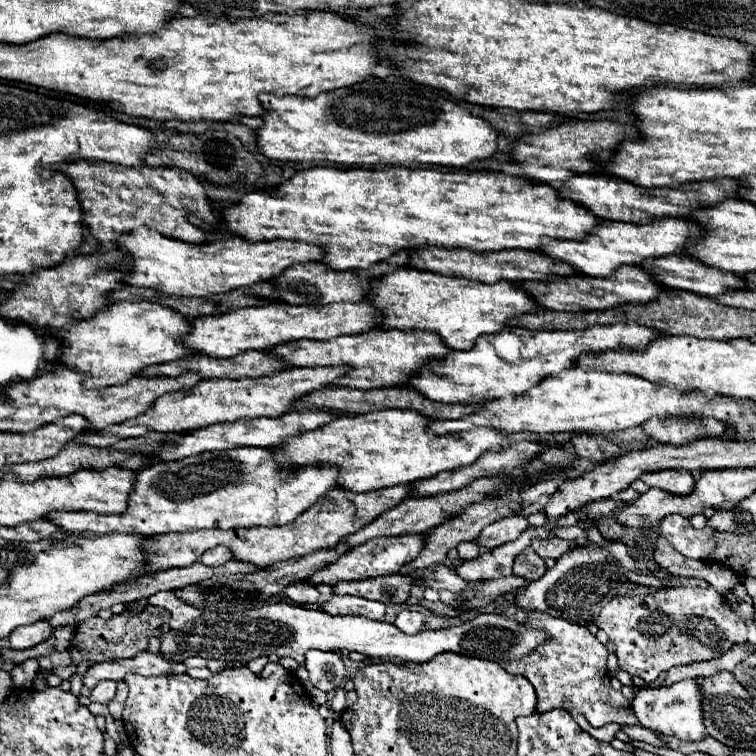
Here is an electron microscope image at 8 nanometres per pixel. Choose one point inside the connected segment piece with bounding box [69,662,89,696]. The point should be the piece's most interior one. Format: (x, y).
(76, 680)

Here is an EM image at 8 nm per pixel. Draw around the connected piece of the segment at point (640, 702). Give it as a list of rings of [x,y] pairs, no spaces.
[[[687,678],[671,686],[643,686],[635,688],[633,712],[641,726],[659,732],[663,736],[675,736],[681,740],[705,740],[707,728],[703,724],[703,692],[701,680]]]

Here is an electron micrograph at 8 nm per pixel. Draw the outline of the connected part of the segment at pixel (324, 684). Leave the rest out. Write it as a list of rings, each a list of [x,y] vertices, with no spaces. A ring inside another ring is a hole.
[[[307,652],[305,664],[309,670],[309,678],[315,688],[323,692],[333,692],[335,688],[343,686],[345,680],[345,666],[339,654],[335,652]]]

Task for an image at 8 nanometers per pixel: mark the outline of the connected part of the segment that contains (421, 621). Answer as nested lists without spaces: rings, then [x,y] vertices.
[[[413,606],[413,608],[405,608],[399,612],[399,616],[395,618],[395,624],[397,628],[401,628],[403,632],[409,632],[409,634],[415,634],[419,630],[423,630],[425,622],[427,622],[427,610],[421,608],[421,606]]]

